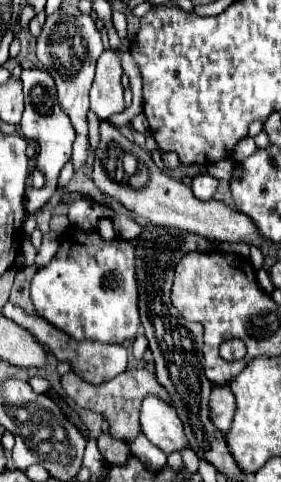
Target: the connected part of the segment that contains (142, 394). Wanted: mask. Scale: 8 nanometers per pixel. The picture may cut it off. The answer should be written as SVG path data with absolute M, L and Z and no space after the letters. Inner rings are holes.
M132 368L126 370L122 374L118 374L116 378L112 378L110 382L104 382L100 386L88 384L84 380L80 380L76 374L68 372L62 376L62 388L66 390L66 394L80 406L86 410L92 410L100 416L104 416L104 420L110 424L110 436L124 440L124 442L132 442L138 432L140 432L140 422L138 422L138 414L140 414L140 404L146 396L158 396L160 400L172 404L170 394L158 384L154 372L150 372L148 368Z

